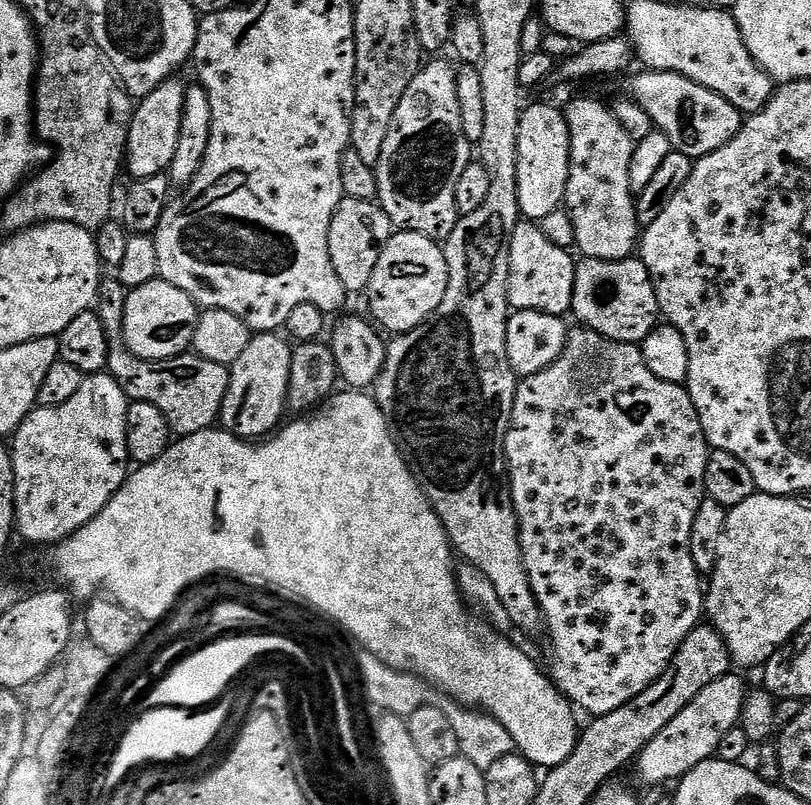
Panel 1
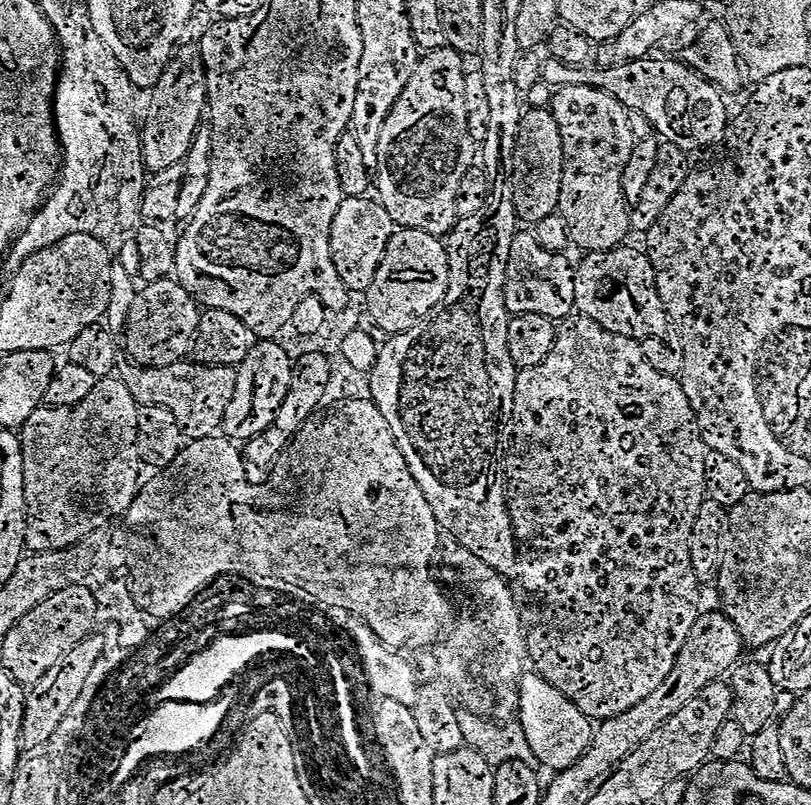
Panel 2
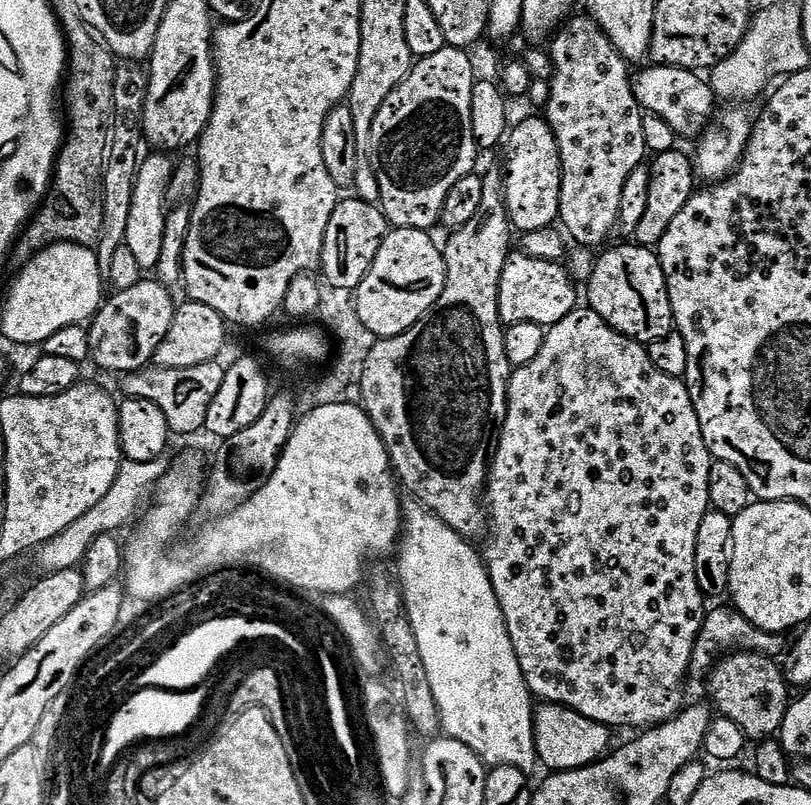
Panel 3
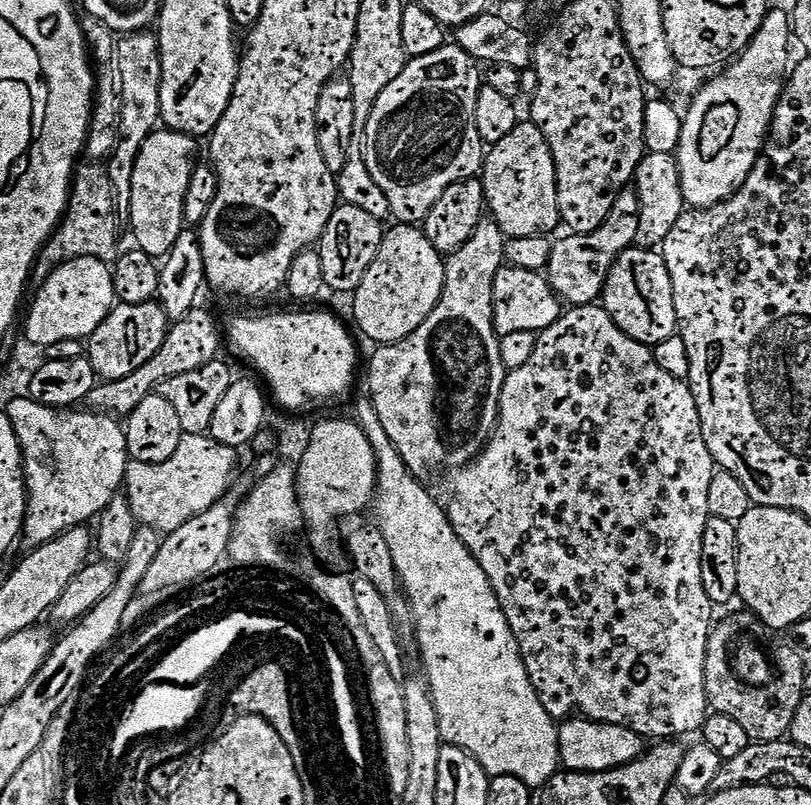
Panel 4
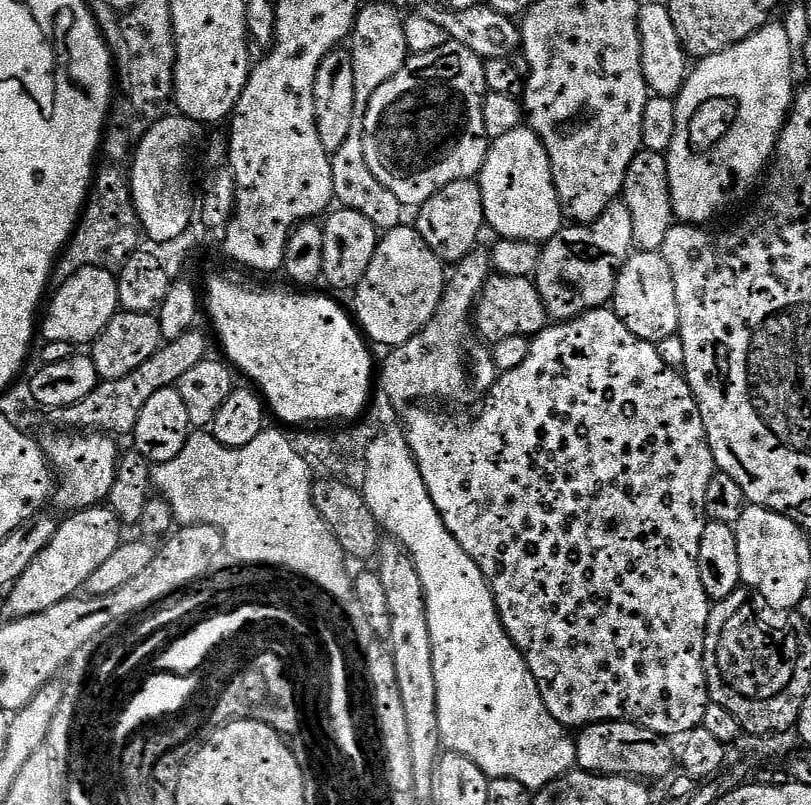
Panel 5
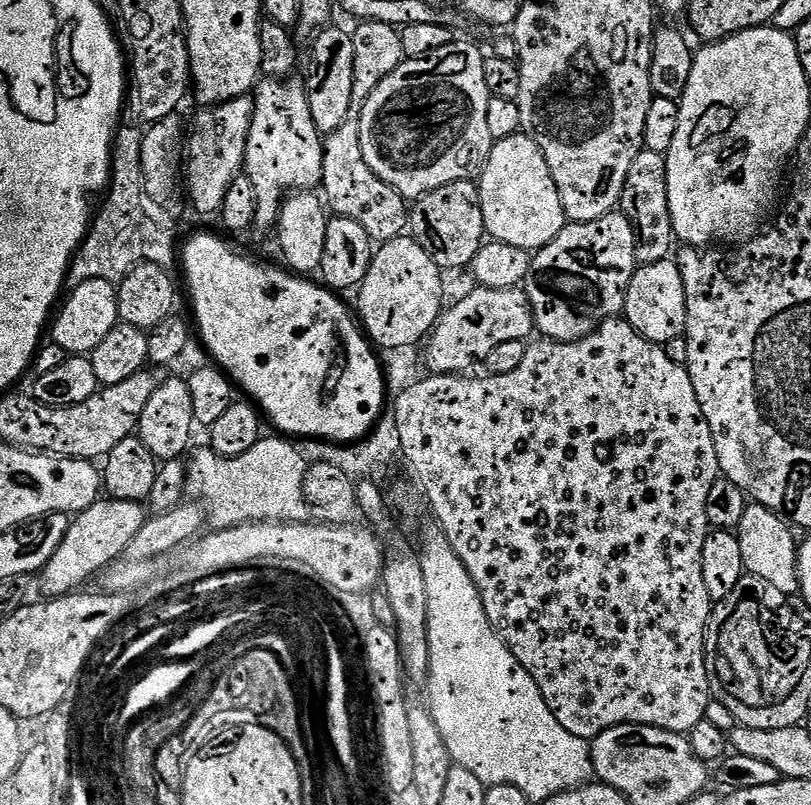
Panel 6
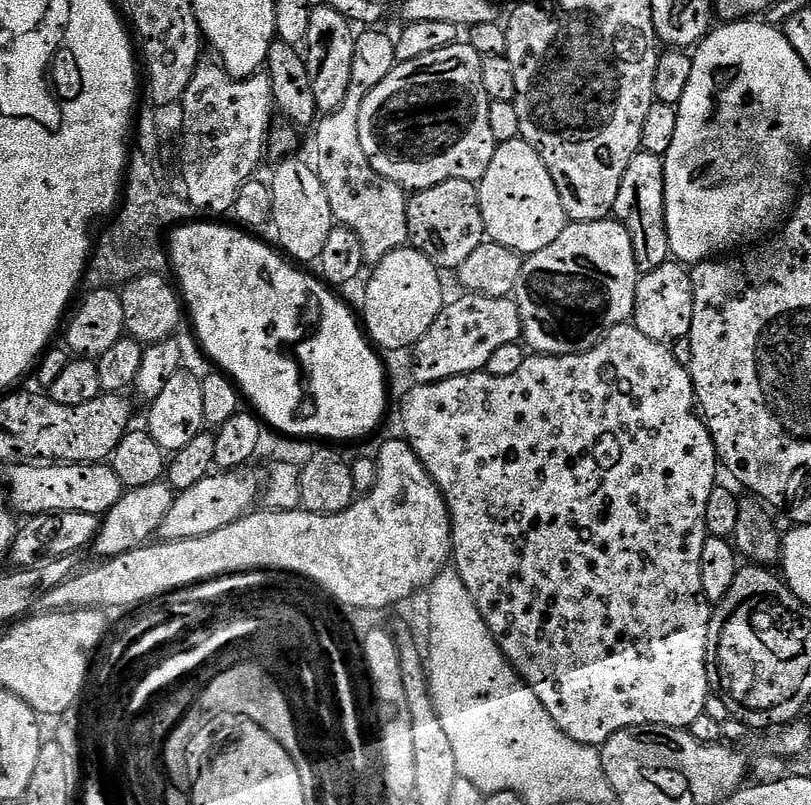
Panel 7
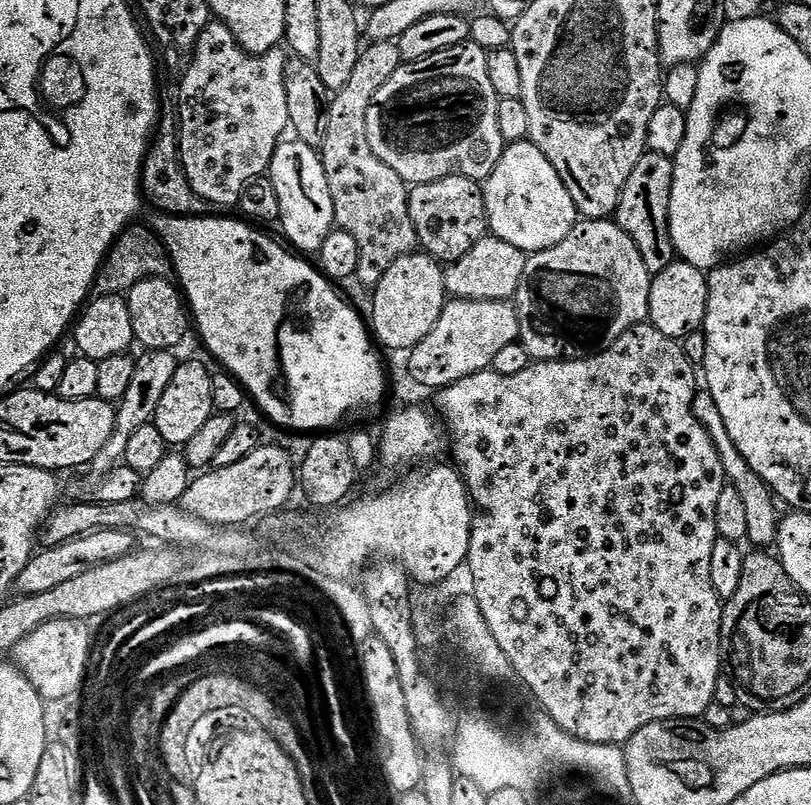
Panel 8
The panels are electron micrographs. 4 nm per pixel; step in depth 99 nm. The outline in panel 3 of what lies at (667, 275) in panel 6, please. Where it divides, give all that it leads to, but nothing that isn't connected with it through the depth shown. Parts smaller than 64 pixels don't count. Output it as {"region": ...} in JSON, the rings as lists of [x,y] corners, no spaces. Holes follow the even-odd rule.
{"region":[[[629,242],[597,255],[586,287],[587,307],[593,308],[615,332],[629,336],[631,340],[639,340],[645,346],[652,346],[655,340],[673,335],[674,321],[666,278],[660,257],[651,247]]]}

